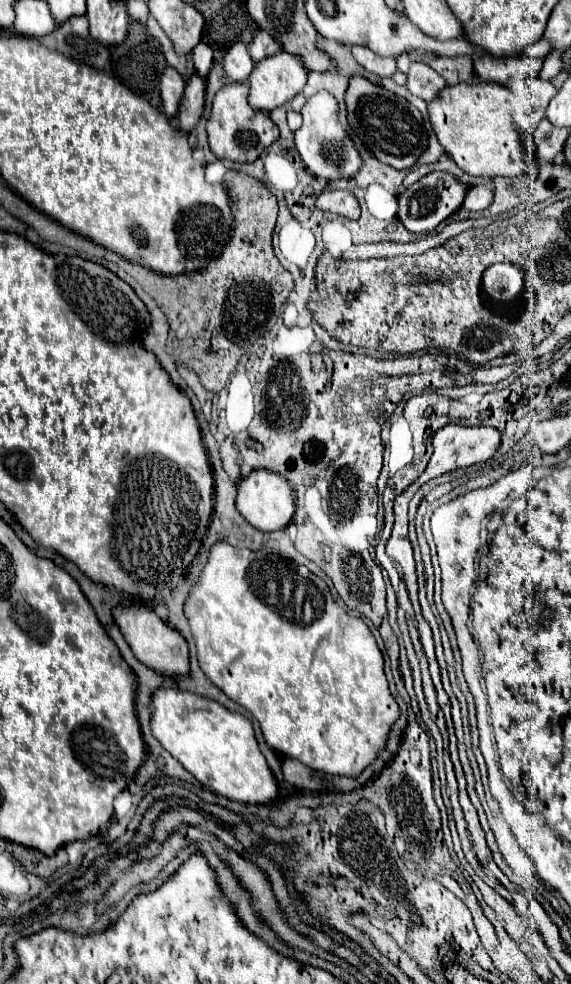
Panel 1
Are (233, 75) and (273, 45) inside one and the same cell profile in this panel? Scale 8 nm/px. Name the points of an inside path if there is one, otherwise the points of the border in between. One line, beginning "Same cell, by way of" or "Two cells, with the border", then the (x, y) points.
Two cells, with the border (248, 45), (250, 55), (252, 56), (252, 61), (254, 61), (255, 64)

